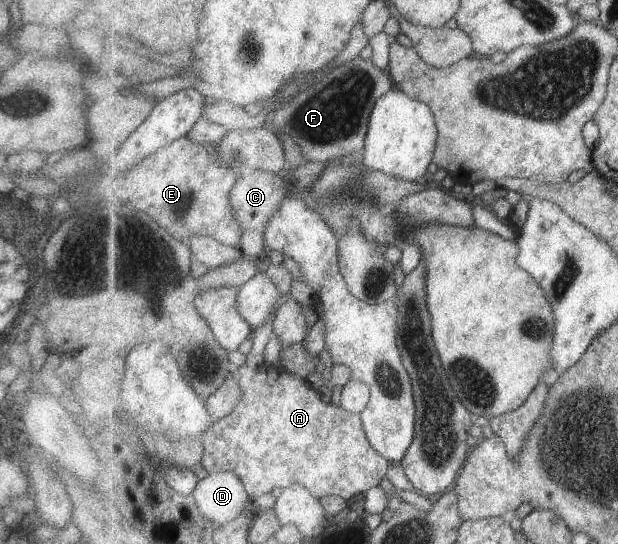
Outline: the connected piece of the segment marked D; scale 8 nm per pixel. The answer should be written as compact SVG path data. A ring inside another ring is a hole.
M233 470L200 479L193 496L200 516L213 526L237 520L249 502L245 484Z

